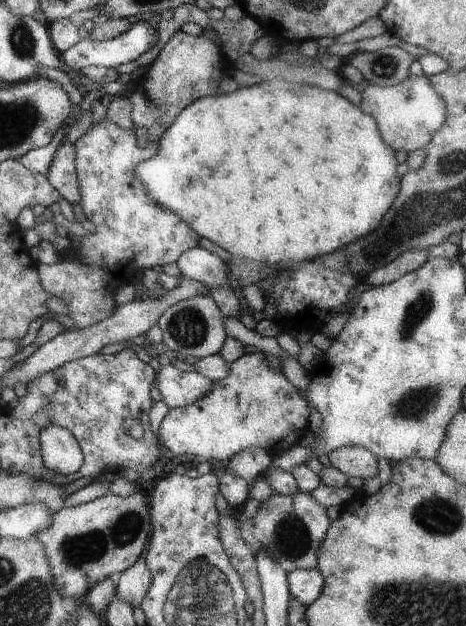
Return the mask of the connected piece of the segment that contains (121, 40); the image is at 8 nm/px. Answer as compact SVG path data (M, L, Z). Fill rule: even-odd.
M139 19L138 22L131 24L123 34L119 34L115 38L103 42L93 42L91 39L77 41L73 46L59 54L59 60L61 65L68 66L74 71L80 71L87 66L114 68L119 64L135 60L143 52L147 52L157 42L157 31L157 26L153 28L153 26L149 26Z

